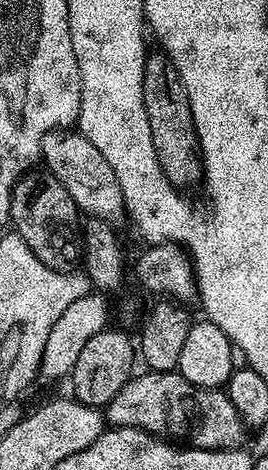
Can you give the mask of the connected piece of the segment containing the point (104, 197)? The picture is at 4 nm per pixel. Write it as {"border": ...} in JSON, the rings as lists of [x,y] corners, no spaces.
{"border":[[[52,131],[41,142],[41,157],[43,163],[47,164],[47,171],[55,176],[66,192],[70,193],[70,198],[83,215],[109,222],[117,222],[120,218],[122,220],[126,214],[124,197],[113,168],[102,156],[102,152],[91,144],[90,140],[86,140],[83,134],[65,134],[68,135],[62,137],[61,131]]]}

